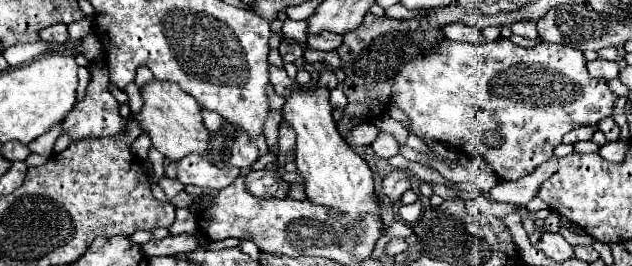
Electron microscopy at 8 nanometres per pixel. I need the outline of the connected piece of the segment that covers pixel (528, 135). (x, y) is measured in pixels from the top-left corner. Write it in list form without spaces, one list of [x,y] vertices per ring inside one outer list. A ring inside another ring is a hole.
[[[498,37],[496,41],[480,45],[444,39],[436,53],[414,59],[414,63],[404,63],[400,75],[394,79],[390,105],[400,107],[410,117],[410,133],[422,139],[448,143],[456,151],[468,155],[480,155],[492,165],[500,179],[518,181],[552,159],[552,151],[562,143],[564,133],[582,125],[594,127],[600,119],[610,117],[614,101],[616,95],[606,87],[606,81],[588,75],[582,51],[554,43],[540,43],[532,49],[524,49],[510,39]],[[486,135],[492,135],[498,143],[494,143],[494,147],[486,145]]]

